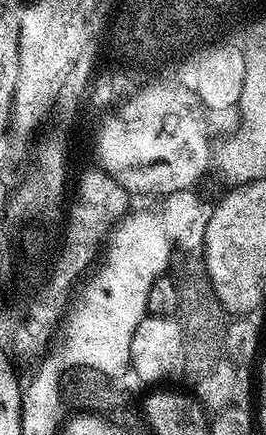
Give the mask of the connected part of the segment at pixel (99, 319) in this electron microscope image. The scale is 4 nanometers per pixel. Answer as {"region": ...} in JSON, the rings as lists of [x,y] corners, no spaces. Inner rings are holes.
{"region":[[[129,212],[125,221],[115,226],[107,249],[112,261],[91,278],[87,305],[76,313],[70,335],[66,335],[65,339],[72,361],[92,361],[92,365],[100,365],[100,374],[110,379],[112,369],[120,369],[120,365],[124,365],[124,357],[130,360],[132,332],[147,311],[145,294],[148,293],[148,285],[153,282],[153,273],[161,269],[168,255],[164,225],[160,225],[156,217],[135,217]]]}

